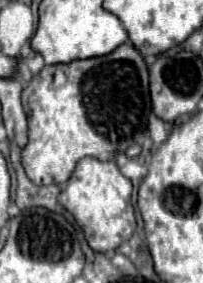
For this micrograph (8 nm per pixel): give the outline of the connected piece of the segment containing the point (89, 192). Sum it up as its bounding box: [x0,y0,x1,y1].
[59,157,135,251]

